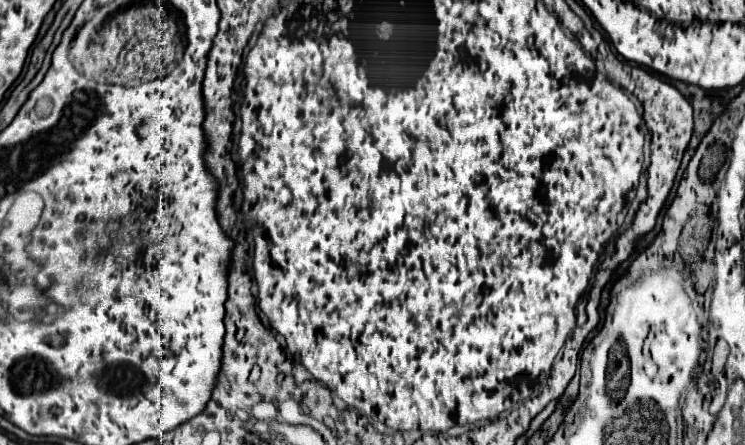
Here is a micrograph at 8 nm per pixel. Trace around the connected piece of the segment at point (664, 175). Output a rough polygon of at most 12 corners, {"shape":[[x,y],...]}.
{"shape":[[628,65],[628,89],[642,101],[652,133],[648,199],[616,253],[632,255],[654,229],[694,127],[693,108],[674,85]]}

